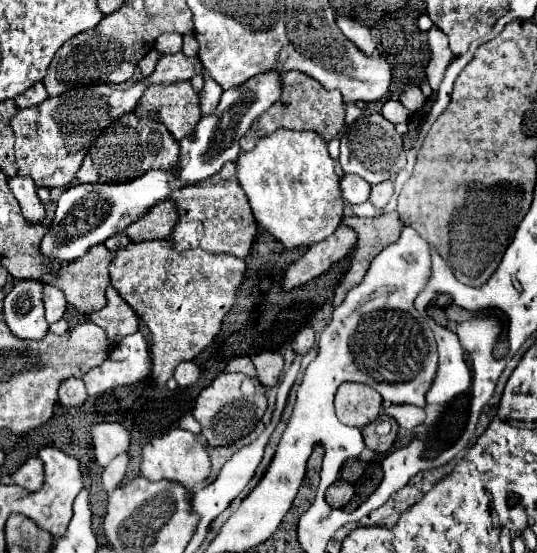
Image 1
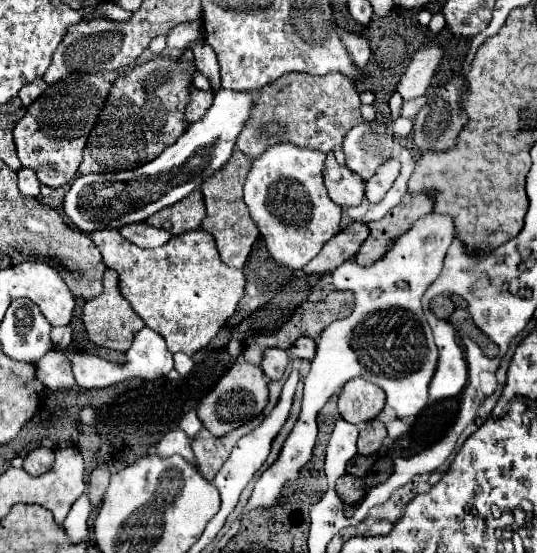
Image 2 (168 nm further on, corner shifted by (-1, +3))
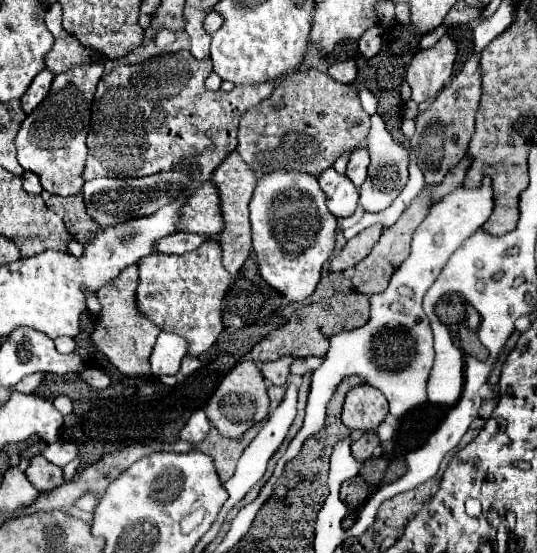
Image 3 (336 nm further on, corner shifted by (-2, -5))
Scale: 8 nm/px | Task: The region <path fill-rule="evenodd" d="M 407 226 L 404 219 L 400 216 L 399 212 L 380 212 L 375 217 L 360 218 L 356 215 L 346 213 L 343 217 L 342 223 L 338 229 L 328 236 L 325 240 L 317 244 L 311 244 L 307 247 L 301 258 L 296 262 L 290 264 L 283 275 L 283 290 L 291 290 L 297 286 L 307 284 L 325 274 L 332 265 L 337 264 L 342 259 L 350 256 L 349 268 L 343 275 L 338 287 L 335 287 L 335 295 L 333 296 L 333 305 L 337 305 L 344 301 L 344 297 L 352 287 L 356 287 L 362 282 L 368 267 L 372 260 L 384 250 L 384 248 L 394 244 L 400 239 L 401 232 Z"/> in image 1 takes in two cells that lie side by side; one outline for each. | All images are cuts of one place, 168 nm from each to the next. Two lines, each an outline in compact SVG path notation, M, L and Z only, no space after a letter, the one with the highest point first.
M397 211L380 212L372 218L360 218L356 217L356 215L354 216L346 213L345 217L343 217L342 223L347 224L358 233L358 240L352 253L350 253L351 259L349 262L349 268L347 268L347 272L343 275L339 286L335 287L335 295L333 296L334 307L337 307L339 303L344 301L344 297L352 287L356 287L356 285L359 285L360 282L362 282L372 260L374 260L384 248L397 242L400 239L401 232L403 232L404 228L407 226L404 219L402 219Z
M341 223L331 236L328 236L328 238L317 244L311 244L310 247L307 247L304 250L301 258L290 264L283 275L283 290L291 290L291 288L307 284L308 282L311 282L311 280L318 278L318 276L325 274L332 265L337 264L345 257L350 256L357 240L358 233L347 224Z

